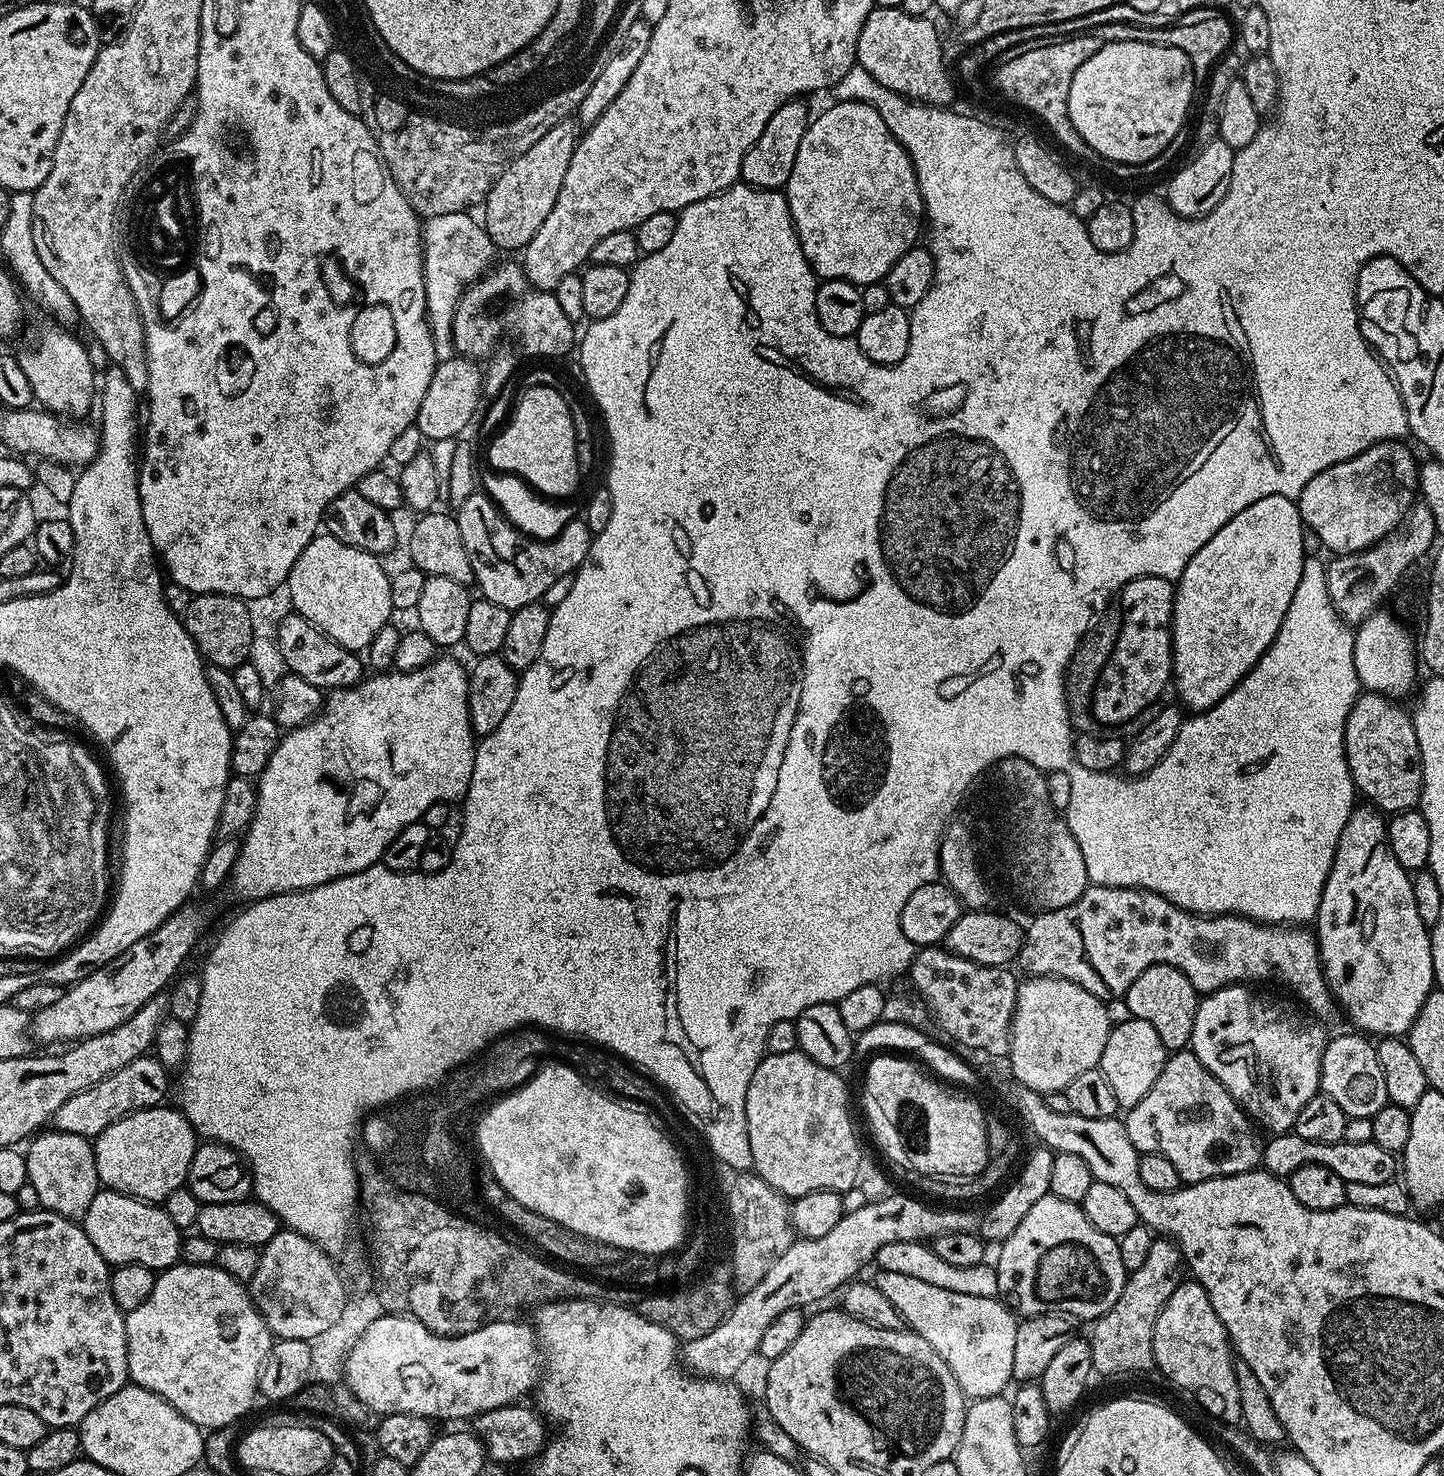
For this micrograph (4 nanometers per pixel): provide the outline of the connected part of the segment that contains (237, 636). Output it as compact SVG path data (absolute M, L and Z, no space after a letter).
M217 592L193 595L190 606L186 606L182 613L182 619L190 638L194 638L197 650L209 665L231 670L239 664L249 663L251 626L247 608L247 603L236 596Z

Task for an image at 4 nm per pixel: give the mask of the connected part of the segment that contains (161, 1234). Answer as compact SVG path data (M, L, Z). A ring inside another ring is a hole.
M101 1190L96 1193L94 1202L90 1202L82 1227L90 1242L94 1242L98 1254L102 1254L109 1265L141 1264L153 1270L163 1270L180 1260L182 1230L166 1218L163 1207L147 1200Z

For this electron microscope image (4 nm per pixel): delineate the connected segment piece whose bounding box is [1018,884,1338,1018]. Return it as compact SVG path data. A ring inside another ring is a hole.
M1097 884L1089 886L1082 898L1070 906L1041 911L1036 915L1040 916L1033 918L1032 925L1027 925L1024 945L1018 957L1018 964L1025 968L1025 973L1060 976L1105 1002L1123 998L1142 970L1155 964L1165 964L1174 966L1174 970L1182 970L1200 994L1232 985L1256 986L1254 984L1259 980L1273 980L1276 984L1285 984L1313 1017L1323 1018L1332 1011L1335 1013L1338 1008L1332 991L1328 989L1324 967L1320 965L1320 947L1316 945L1315 935L1304 926L1259 924L1245 916L1197 916L1185 908L1174 906L1164 896L1147 892L1145 888L1111 888Z

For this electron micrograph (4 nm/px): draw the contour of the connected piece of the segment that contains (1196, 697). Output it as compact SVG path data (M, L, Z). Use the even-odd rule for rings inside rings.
M1293 497L1258 498L1254 506L1246 506L1242 514L1234 514L1230 522L1226 522L1226 526L1222 526L1218 534L1214 534L1214 538L1210 538L1210 542L1206 542L1190 562L1186 562L1186 570L1182 570L1174 584L1172 680L1174 692L1176 688L1180 695L1179 703L1189 713L1206 712L1226 698L1229 690L1240 684L1240 679L1260 661L1262 654L1266 654L1274 642L1302 578L1306 563L1304 536L1304 520Z

